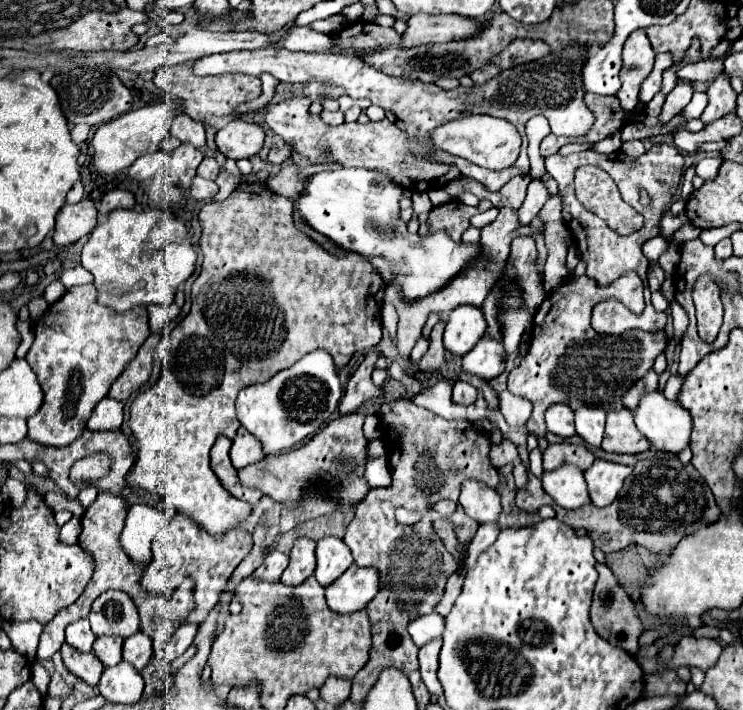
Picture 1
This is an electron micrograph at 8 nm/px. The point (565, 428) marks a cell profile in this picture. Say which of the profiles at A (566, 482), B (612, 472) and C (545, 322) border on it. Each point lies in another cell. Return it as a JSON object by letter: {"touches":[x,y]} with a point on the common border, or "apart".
{"A":"apart","B":"apart","C":{"touches":[552,405]}}

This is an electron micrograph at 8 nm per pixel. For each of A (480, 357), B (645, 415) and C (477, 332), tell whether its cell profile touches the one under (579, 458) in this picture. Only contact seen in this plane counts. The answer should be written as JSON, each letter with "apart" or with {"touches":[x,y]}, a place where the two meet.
{"A":"apart","B":"apart","C":"apart"}

